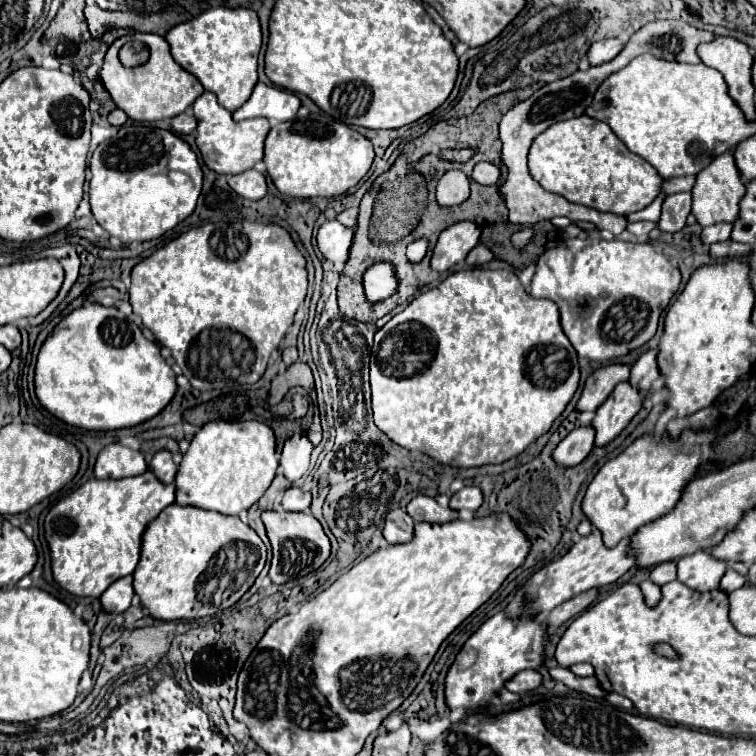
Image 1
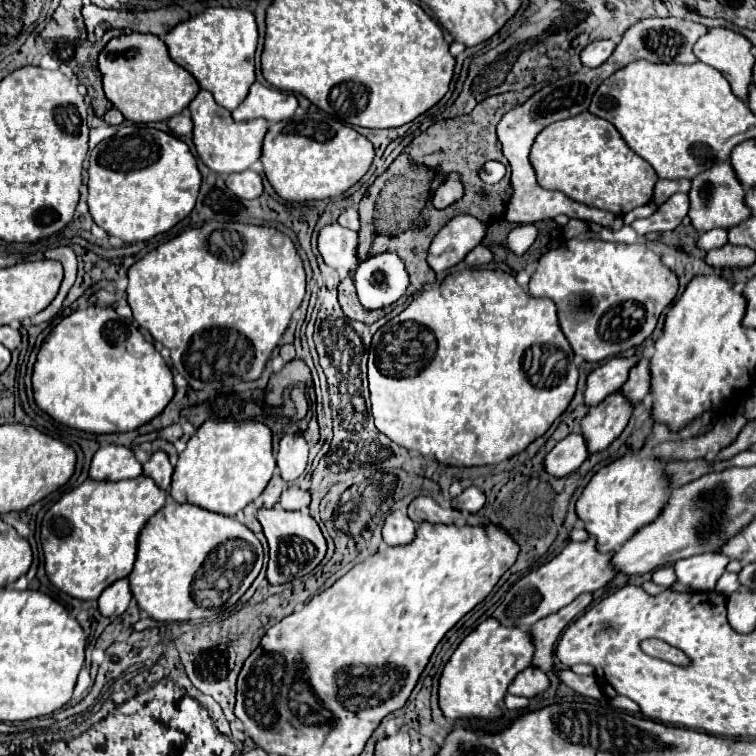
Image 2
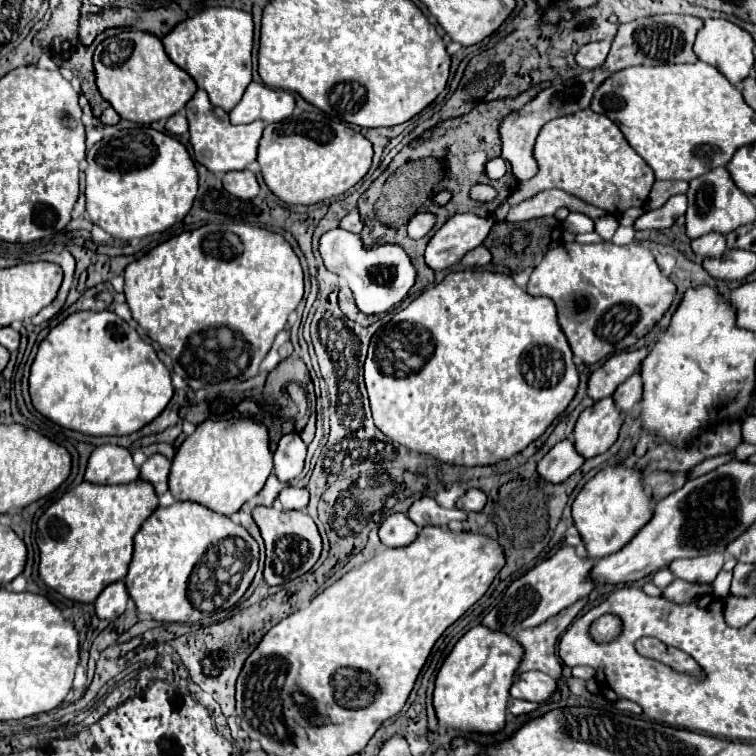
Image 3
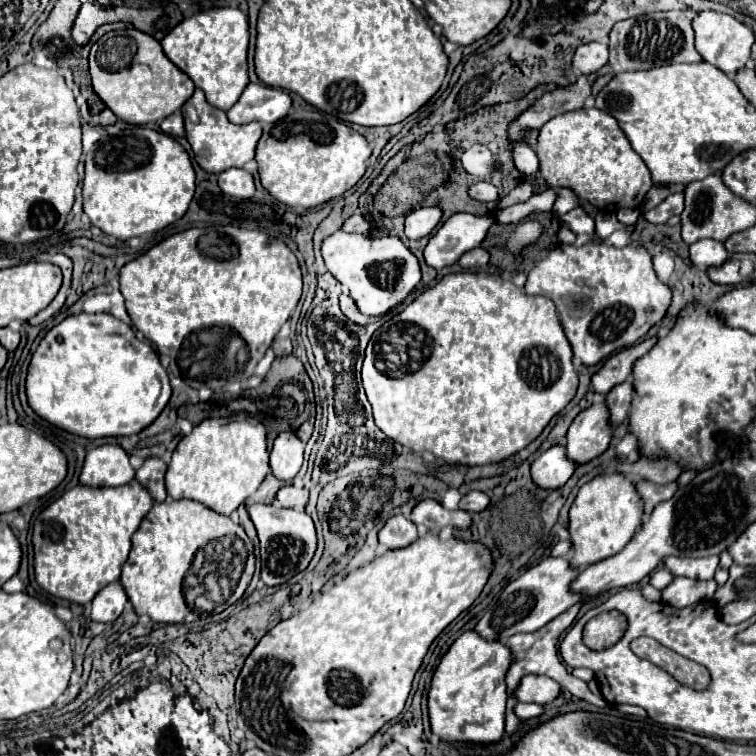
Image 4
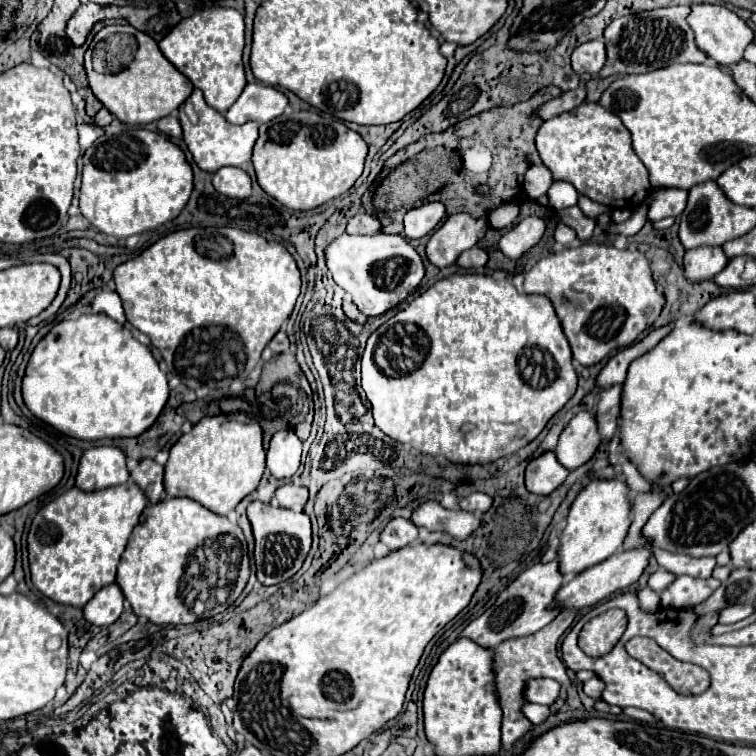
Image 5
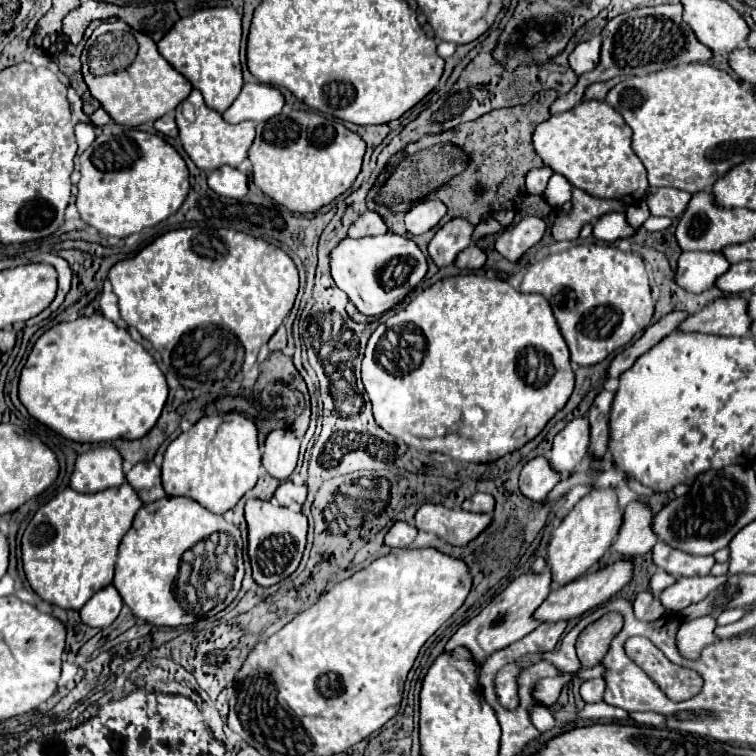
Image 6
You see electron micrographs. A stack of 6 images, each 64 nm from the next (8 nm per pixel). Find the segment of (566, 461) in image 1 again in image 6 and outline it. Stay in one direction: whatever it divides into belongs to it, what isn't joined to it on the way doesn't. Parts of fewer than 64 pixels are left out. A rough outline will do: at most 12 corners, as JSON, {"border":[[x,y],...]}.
{"border":[[544,456],[532,458],[520,472],[520,490],[544,500],[558,482]]}

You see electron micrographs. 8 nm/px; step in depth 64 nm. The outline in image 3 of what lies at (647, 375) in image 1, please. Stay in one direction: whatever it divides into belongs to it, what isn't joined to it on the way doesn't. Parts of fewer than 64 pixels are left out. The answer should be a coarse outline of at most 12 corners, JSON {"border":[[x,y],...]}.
{"border":[[636,370],[612,398],[628,414],[642,396],[640,370]]}

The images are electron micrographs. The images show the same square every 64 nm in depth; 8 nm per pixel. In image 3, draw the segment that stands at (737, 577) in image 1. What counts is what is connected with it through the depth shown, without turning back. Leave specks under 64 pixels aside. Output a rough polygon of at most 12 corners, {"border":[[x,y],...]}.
{"border":[[732,572],[718,574],[712,584],[714,594],[726,598],[730,594]]}

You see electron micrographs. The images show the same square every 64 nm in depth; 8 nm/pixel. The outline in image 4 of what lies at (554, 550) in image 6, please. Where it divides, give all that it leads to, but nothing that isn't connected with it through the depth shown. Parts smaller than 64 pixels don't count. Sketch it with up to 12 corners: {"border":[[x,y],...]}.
{"border":[[624,474],[586,482],[570,508],[586,568],[614,556],[644,522],[644,502]]}

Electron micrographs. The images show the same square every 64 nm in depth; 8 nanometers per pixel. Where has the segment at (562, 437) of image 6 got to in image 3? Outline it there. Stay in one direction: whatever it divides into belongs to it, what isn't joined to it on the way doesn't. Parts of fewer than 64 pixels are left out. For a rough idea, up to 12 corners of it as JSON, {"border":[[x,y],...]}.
{"border":[[610,398],[586,408],[574,428],[584,458],[606,452],[624,424]]}

